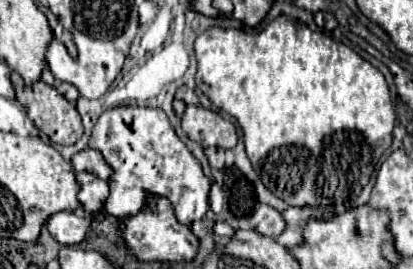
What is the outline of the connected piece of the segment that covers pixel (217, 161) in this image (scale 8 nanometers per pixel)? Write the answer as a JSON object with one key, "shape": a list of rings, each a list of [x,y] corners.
{"shape":[[[215,146],[205,148],[205,156],[209,160],[211,170],[221,170],[225,166],[225,152],[221,148],[215,148]]]}

